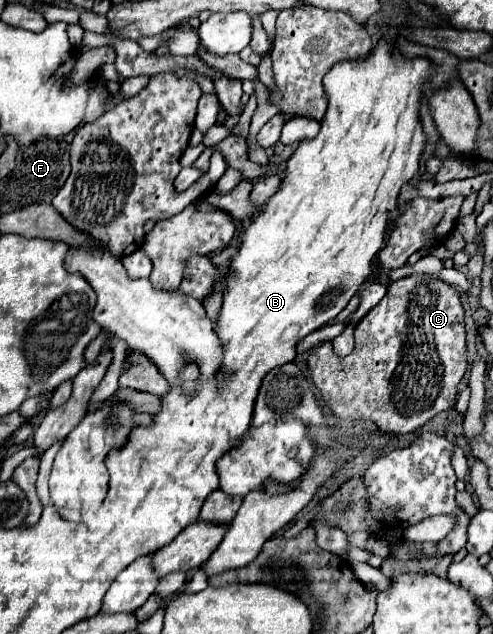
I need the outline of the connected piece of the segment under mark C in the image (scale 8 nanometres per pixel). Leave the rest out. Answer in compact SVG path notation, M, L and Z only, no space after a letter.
M409 275L409 277L403 277L395 283L391 283L387 287L387 293L385 297L379 301L379 305L375 305L355 327L355 349L351 355L347 357L337 357L331 349L331 343L321 343L319 347L315 347L309 357L307 357L307 369L311 373L311 379L315 383L315 387L319 389L323 401L327 403L329 411L333 415L337 415L339 419L343 421L371 421L375 423L379 429L383 429L383 433L393 433L393 435L403 435L403 433L411 433L411 431L417 431L419 427L423 427L427 421L431 421L437 413L441 411L449 411L455 403L455 395L457 395L457 389L459 389L459 383L465 375L465 369L467 369L467 345L465 345L465 325L463 325L463 307L461 307L461 301L459 301L459 293L447 285L445 281L437 279L437 277L431 277L431 275Z

